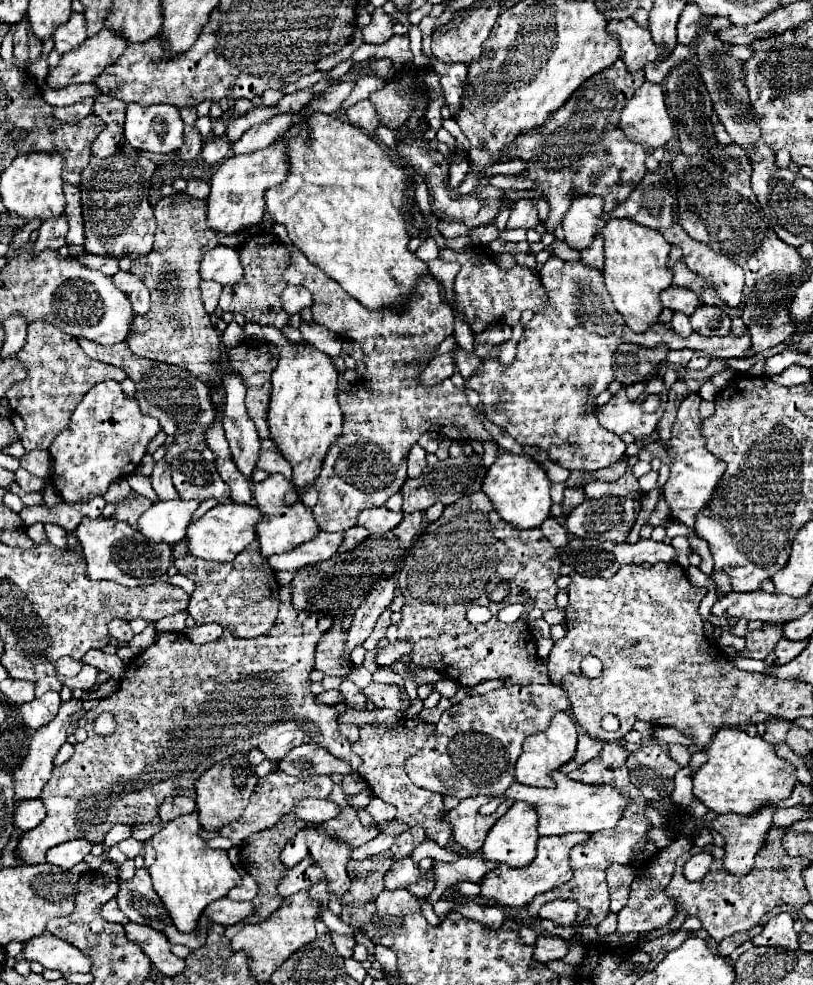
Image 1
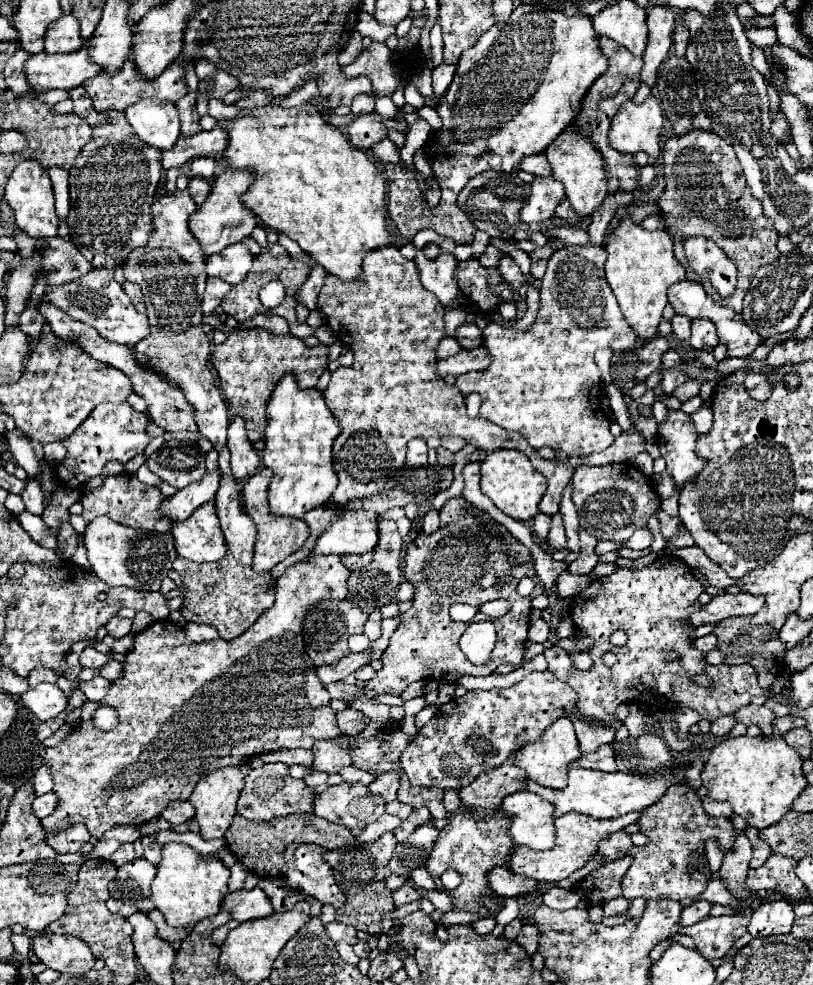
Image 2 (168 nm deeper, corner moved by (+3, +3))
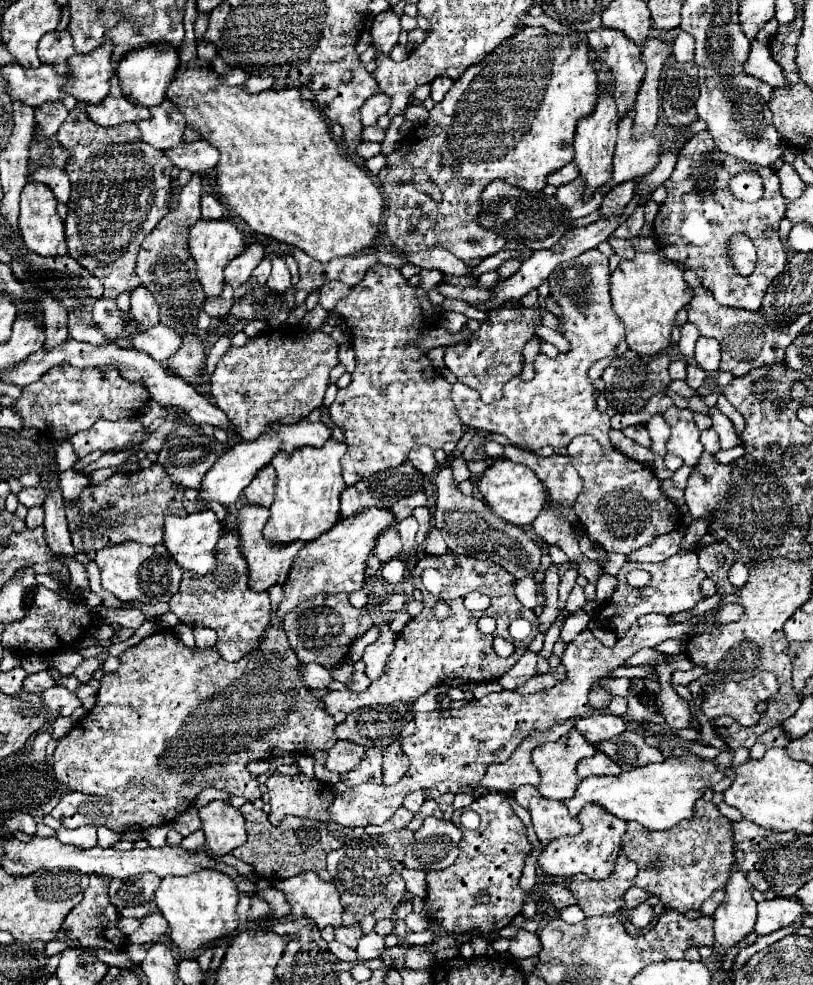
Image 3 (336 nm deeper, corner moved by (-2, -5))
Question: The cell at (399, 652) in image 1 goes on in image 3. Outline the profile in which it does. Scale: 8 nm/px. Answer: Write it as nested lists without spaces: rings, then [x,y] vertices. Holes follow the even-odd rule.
[[[301,664],[301,680],[309,684],[309,688],[325,688],[331,682],[329,670],[319,664]]]

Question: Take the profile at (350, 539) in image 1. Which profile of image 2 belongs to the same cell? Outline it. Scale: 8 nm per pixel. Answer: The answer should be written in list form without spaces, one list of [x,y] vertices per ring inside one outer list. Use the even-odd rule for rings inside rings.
[[[366,552],[366,554],[344,554],[342,556],[342,564],[348,566],[350,570],[360,570],[366,564],[372,562],[372,556],[374,556],[374,552]]]

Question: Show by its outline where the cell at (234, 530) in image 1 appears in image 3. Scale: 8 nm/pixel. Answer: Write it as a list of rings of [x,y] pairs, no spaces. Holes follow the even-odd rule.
[[[211,510],[193,512],[187,516],[167,516],[163,522],[163,544],[173,560],[183,568],[195,574],[207,574],[215,566],[215,546],[223,534],[223,526]]]

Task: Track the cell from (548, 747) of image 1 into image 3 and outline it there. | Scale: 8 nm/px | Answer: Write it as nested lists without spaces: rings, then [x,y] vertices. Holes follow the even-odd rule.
[[[575,728],[571,730],[567,740],[563,740],[563,742],[547,742],[547,744],[535,748],[533,750],[533,764],[537,766],[539,776],[541,776],[539,786],[537,786],[541,796],[553,798],[553,800],[567,800],[567,798],[571,798],[575,794],[575,790],[577,790],[577,784],[579,784],[579,778],[575,774],[577,762],[587,758],[587,756],[593,756],[595,752],[597,752],[597,748],[591,746],[585,740],[585,736],[581,736]]]

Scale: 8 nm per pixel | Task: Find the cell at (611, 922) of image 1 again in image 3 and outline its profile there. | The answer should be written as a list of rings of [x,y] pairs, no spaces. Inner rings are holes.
[[[631,886],[629,890],[627,890],[627,894],[625,894],[625,906],[623,908],[635,908],[635,906],[639,906],[641,902],[645,902],[649,898],[649,894],[643,890],[643,888],[637,888],[637,886]]]

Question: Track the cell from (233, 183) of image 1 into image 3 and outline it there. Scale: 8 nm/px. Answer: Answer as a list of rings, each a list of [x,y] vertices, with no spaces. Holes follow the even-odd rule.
[[[199,220],[189,232],[189,250],[191,250],[191,258],[197,264],[197,280],[201,282],[205,296],[211,298],[221,294],[225,286],[223,268],[229,264],[229,260],[233,260],[245,250],[245,242],[241,232],[229,220]]]

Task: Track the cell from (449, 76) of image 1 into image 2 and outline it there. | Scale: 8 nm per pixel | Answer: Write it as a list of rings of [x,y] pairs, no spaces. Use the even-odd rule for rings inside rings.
[[[440,64],[432,70],[432,90],[436,96],[444,96],[448,90],[448,84],[452,82],[452,76],[456,72],[454,64]]]

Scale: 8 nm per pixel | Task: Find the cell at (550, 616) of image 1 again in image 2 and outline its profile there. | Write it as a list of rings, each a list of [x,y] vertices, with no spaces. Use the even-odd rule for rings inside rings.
[[[538,618],[532,622],[530,626],[530,632],[528,632],[528,642],[546,642],[548,640],[548,632],[550,632],[550,626],[548,626],[548,620],[544,618]]]

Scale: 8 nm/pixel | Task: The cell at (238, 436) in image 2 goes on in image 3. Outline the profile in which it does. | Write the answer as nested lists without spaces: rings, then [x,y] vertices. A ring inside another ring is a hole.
[[[265,466],[255,478],[253,482],[245,488],[245,498],[251,504],[261,504],[261,506],[271,506],[273,504],[273,492],[275,492],[275,470],[273,466]]]

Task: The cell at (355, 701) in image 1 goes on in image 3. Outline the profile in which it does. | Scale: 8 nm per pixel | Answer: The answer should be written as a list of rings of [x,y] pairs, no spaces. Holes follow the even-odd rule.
[[[349,594],[315,596],[313,600],[303,600],[301,604],[297,604],[293,612],[287,612],[283,628],[291,648],[301,662],[315,662],[325,668],[333,668],[347,658],[349,646],[357,638],[359,614],[367,612],[369,608],[353,608],[349,604]]]

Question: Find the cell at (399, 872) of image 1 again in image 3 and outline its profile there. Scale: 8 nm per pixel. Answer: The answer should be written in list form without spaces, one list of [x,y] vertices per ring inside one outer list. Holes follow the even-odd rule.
[[[427,818],[415,832],[413,842],[405,852],[405,866],[419,870],[441,870],[459,856],[461,830],[451,820]]]

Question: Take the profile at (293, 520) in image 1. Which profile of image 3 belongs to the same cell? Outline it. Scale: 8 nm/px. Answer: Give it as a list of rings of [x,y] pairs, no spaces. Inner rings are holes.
[[[255,504],[243,506],[237,512],[237,518],[235,518],[235,526],[237,526],[237,532],[241,536],[241,552],[245,556],[247,568],[249,568],[247,586],[251,590],[255,590],[255,592],[267,592],[275,584],[285,584],[285,580],[289,576],[289,568],[293,566],[293,560],[295,560],[297,552],[305,546],[303,542],[293,542],[293,544],[287,544],[287,546],[271,546],[271,544],[267,544],[267,540],[261,534],[267,518],[269,518],[269,508],[255,506]]]

